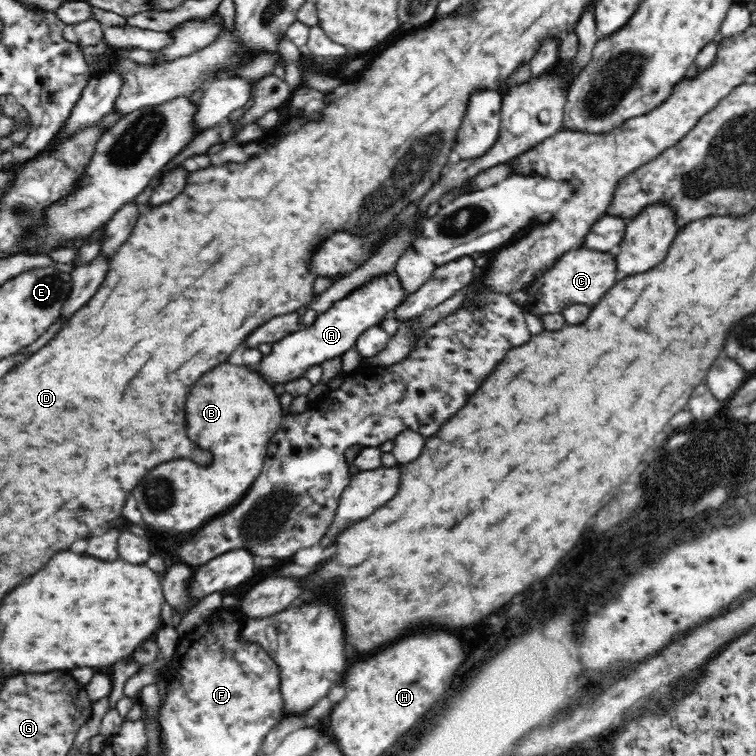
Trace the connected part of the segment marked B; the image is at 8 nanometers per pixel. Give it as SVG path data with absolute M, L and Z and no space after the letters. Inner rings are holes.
M220 364L218 368L210 370L210 374L204 374L202 380L194 384L186 400L186 424L188 424L186 430L192 442L212 452L214 460L210 466L198 466L196 462L186 458L156 466L152 472L146 474L146 478L132 492L136 496L134 502L138 502L135 516L142 512L146 524L179 534L200 529L220 514L230 511L260 474L268 442L272 434L280 428L285 415L286 411L282 408L272 385L266 382L258 371L253 372L246 366Z

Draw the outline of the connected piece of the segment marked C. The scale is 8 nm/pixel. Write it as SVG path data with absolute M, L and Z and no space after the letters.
M574 249L562 254L552 268L542 273L526 289L524 310L538 317L550 313L560 313L570 304L598 304L598 300L616 284L616 259L614 252L602 252L586 249Z

